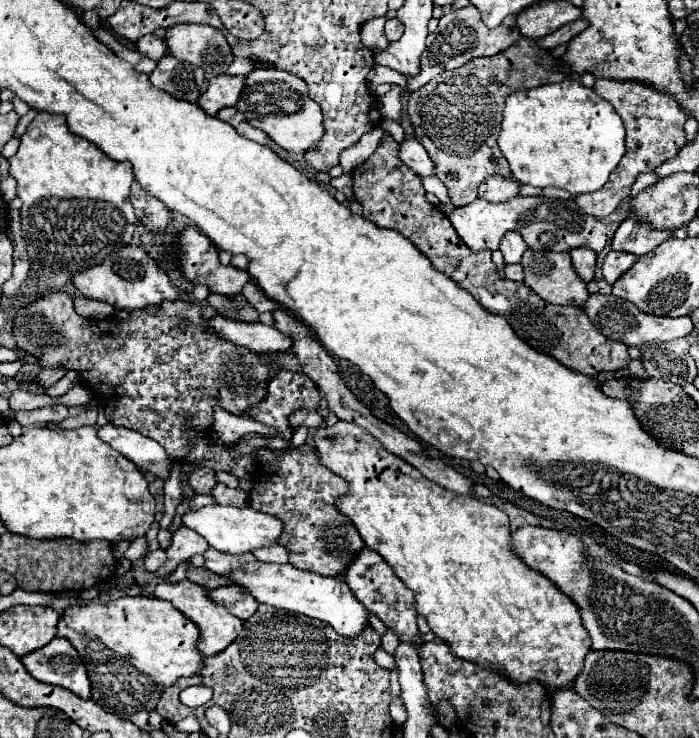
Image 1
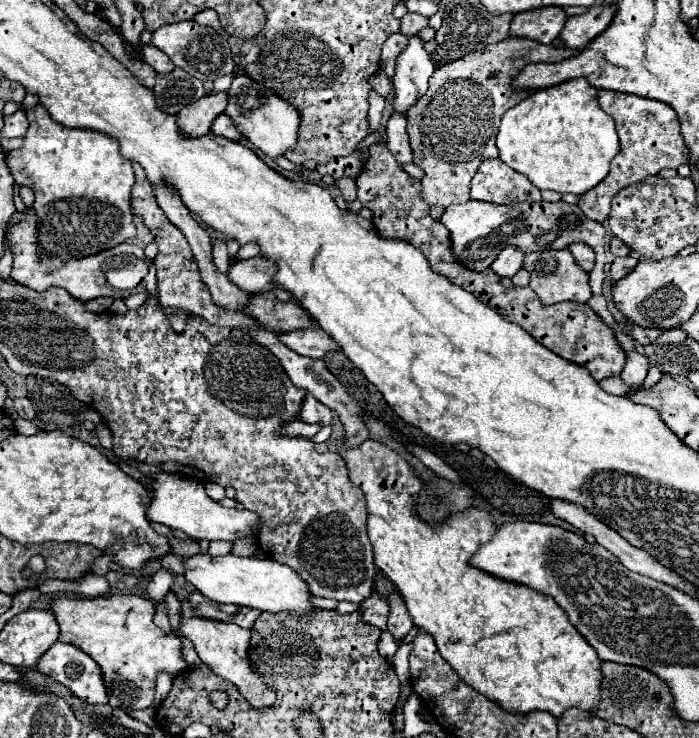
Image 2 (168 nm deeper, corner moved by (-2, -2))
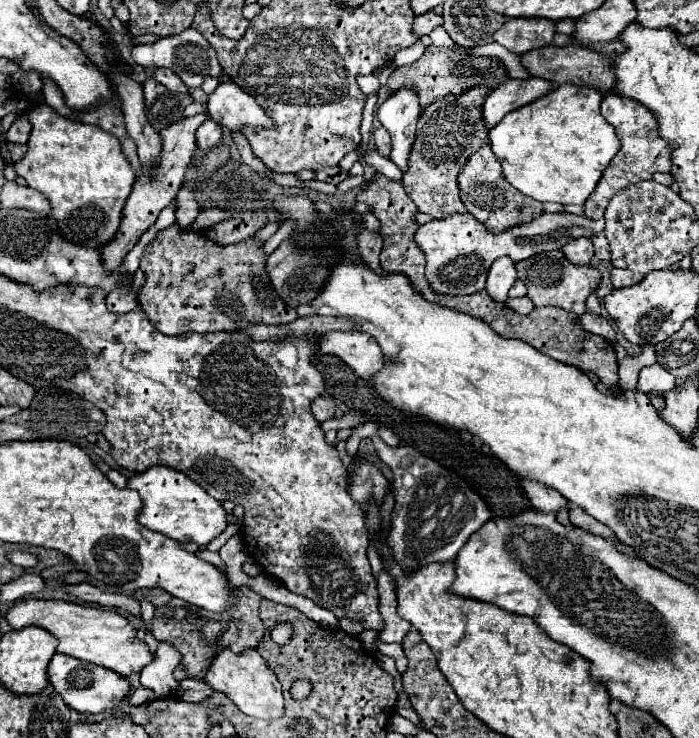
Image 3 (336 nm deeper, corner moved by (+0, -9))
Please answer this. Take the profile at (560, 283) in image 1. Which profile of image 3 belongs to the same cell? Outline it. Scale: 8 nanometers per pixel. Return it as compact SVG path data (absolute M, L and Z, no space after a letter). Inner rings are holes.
M552 251L552 253L540 253L536 257L524 259L516 263L518 269L518 279L528 287L528 297L536 307L546 307L554 305L566 311L572 311L576 315L582 315L586 311L584 301L586 297L594 291L596 285L600 285L600 271L592 267L578 267L572 265L562 251Z

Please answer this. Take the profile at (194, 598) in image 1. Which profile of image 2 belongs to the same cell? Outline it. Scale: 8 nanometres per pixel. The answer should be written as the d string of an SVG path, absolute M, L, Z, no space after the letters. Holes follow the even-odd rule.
M190 618L190 620L182 620L180 624L182 624L184 636L192 640L200 660L216 676L232 682L240 690L240 694L248 700L250 706L260 710L260 708L268 708L268 706L276 704L276 692L268 684L264 684L260 680L260 676L254 672L254 668L250 666L250 658L248 658L250 630L244 630L230 622L212 622L212 620L204 620L204 618Z

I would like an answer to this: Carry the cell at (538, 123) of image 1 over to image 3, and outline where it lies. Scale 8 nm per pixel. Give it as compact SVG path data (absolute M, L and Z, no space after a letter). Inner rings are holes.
M560 85L534 103L510 111L510 115L490 129L490 145L502 163L506 181L536 201L556 201L562 205L584 203L600 181L602 171L620 149L620 141L612 125L600 115L600 101L602 95L590 87Z

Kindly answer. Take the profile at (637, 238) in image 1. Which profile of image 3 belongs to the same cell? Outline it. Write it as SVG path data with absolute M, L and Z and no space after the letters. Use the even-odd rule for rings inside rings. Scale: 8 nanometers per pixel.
M598 233L598 235L592 239L592 243L594 243L594 253L596 253L596 257L602 259L602 261L610 261L610 247L608 247L608 241L606 241L604 233Z

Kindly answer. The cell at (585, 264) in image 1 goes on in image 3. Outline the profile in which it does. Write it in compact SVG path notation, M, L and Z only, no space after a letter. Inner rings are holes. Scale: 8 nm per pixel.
M574 239L570 243L566 243L566 247L562 247L564 255L568 257L570 263L574 265L590 265L592 257L594 257L594 247L590 239Z

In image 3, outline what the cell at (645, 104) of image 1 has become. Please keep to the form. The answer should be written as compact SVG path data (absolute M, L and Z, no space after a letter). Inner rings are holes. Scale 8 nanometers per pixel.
M610 93L610 95L606 95L602 99L602 115L616 129L616 135L618 135L622 147L614 155L614 159L608 163L608 167L602 173L602 179L598 181L596 189L592 191L592 195L588 197L588 201L584 203L584 213L582 215L586 219L604 219L606 205L608 205L608 201L618 191L626 189L632 183L640 183L640 181L652 179L652 175L656 171L670 173L670 167L672 167L672 149L660 137L656 115L650 109L646 109L644 105L640 105L634 99L628 99L628 97L620 97L620 95Z

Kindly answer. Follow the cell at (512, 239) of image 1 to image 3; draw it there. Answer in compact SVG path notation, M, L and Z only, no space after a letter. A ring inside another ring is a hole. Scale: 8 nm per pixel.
M500 257L498 261L492 263L488 279L486 279L486 291L494 301L504 303L508 297L508 289L516 281L516 265L510 257Z

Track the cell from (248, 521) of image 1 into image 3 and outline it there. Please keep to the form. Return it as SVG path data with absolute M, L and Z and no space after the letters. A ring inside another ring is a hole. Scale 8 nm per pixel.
M146 469L144 473L130 477L128 487L136 489L144 501L138 521L144 527L158 531L174 541L194 541L198 545L208 545L228 525L226 511L222 509L222 505L214 497L206 495L206 491L200 485L194 485L194 481L190 481L184 473L178 473L176 469Z

